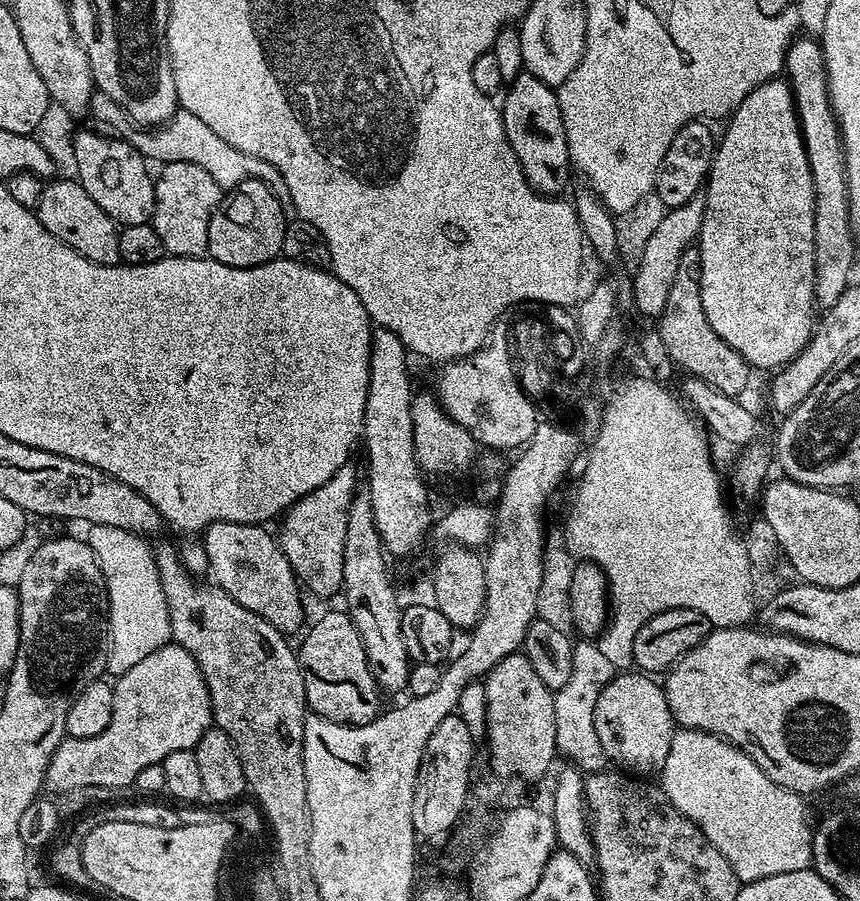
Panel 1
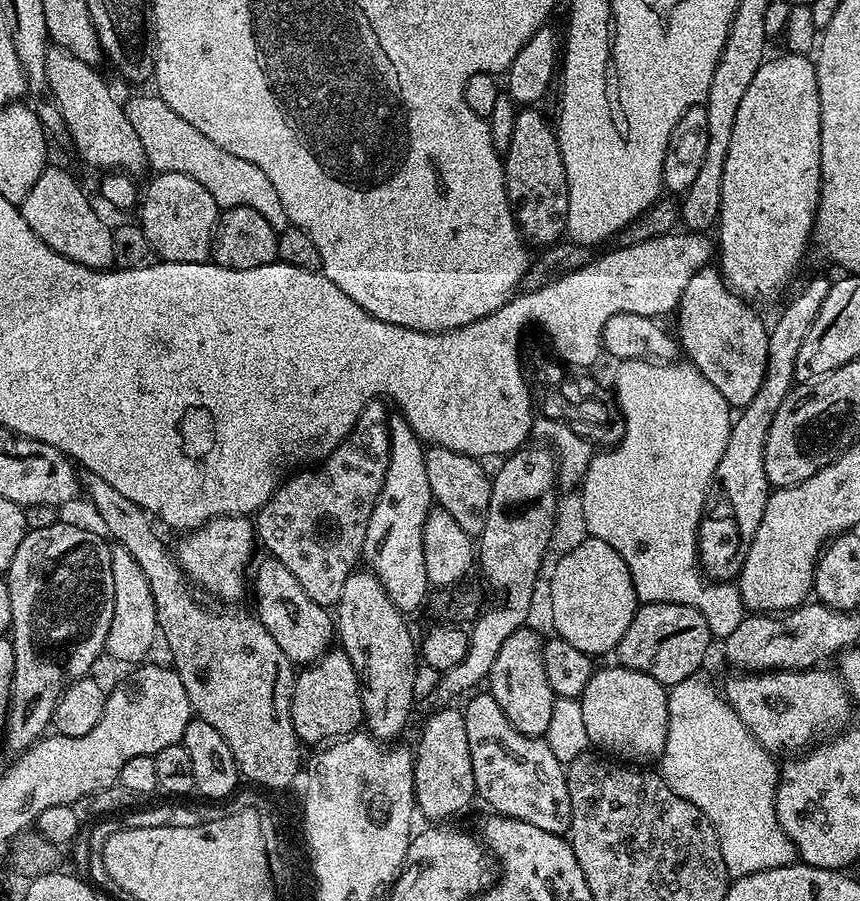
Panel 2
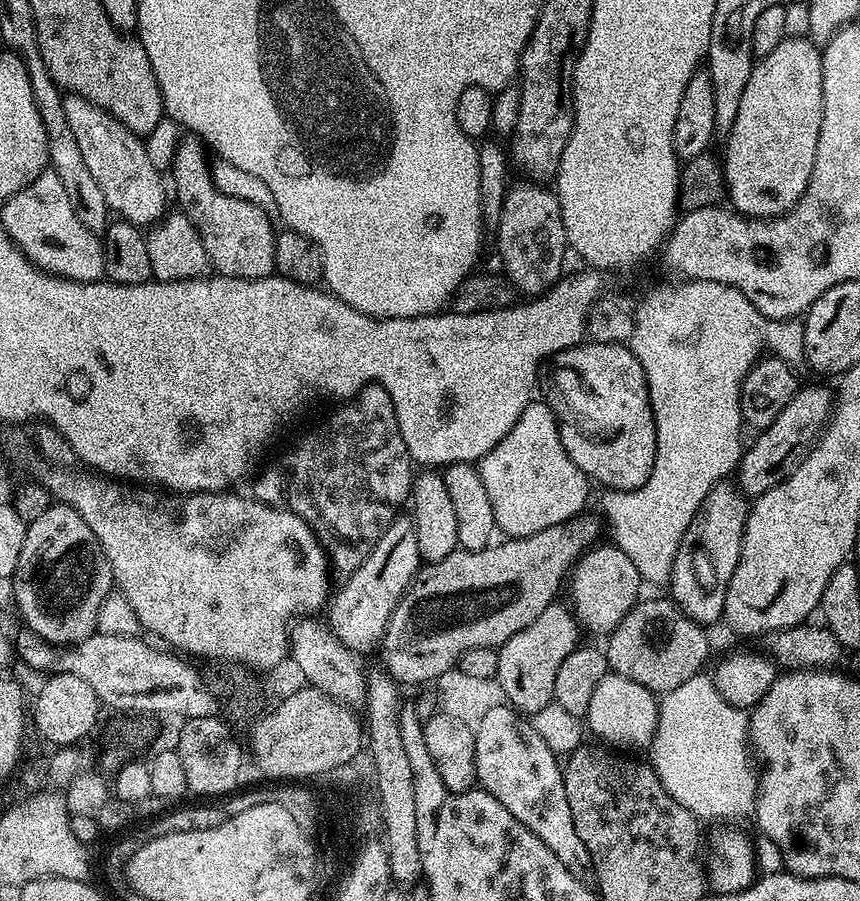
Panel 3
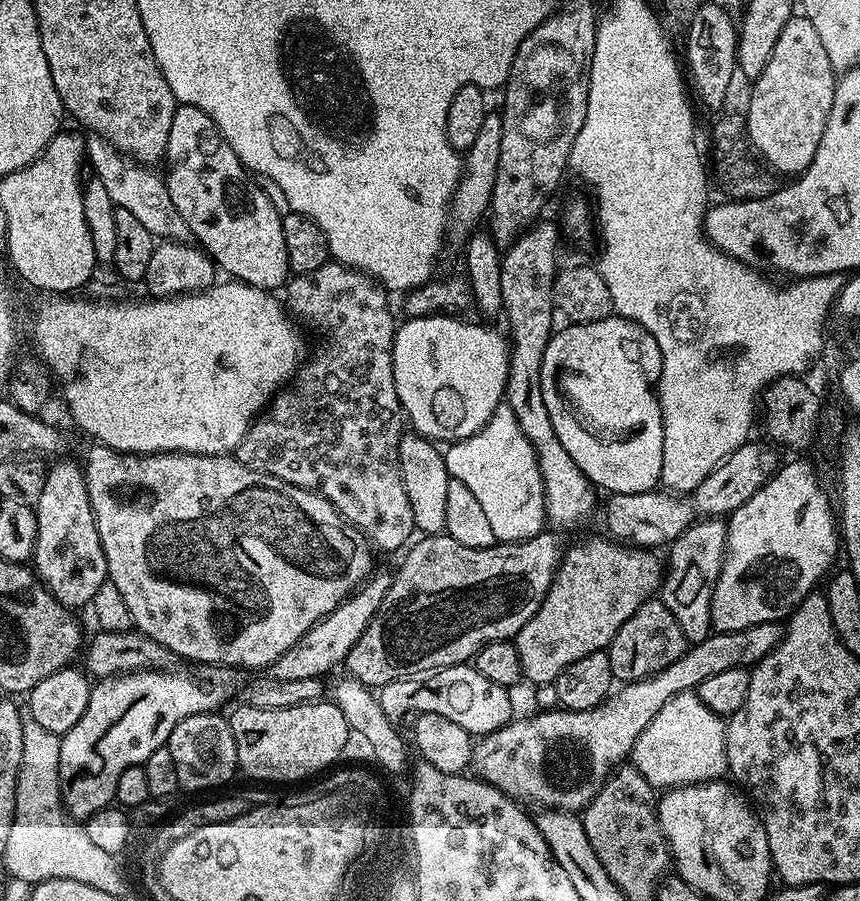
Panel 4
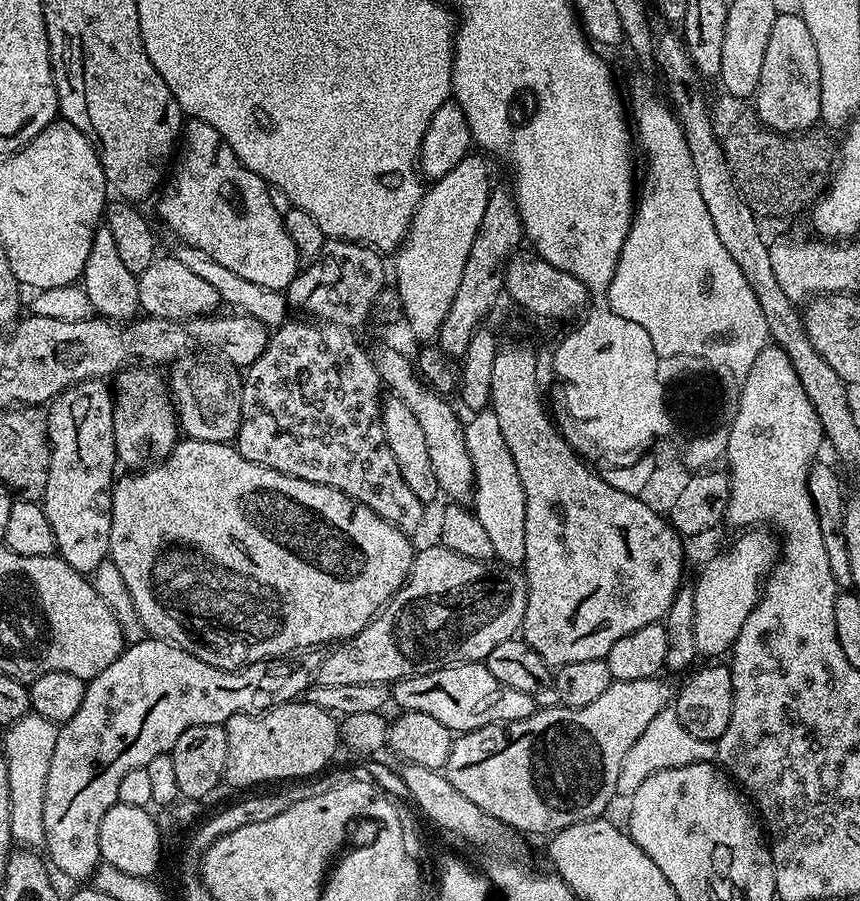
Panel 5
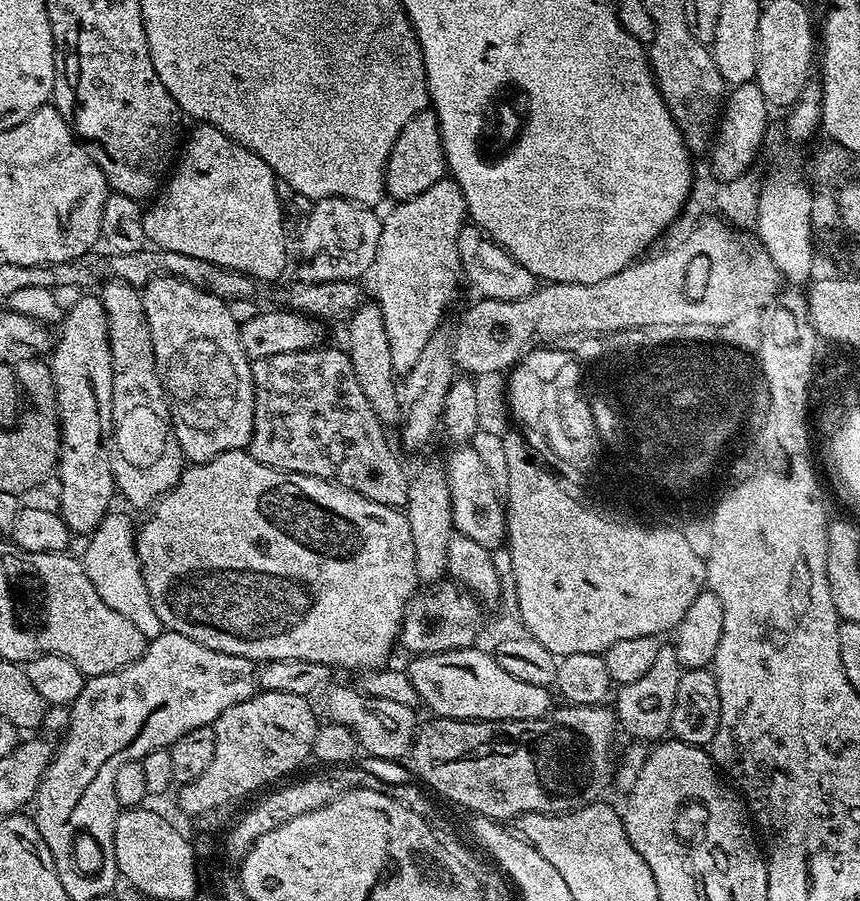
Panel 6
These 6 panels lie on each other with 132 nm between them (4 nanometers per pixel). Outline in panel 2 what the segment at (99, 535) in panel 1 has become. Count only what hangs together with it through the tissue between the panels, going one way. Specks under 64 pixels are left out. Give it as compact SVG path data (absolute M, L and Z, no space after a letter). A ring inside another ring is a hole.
M117 543L111 545L111 550L110 574L114 574L114 618L110 622L104 646L109 657L112 655L114 659L132 666L143 661L147 657L144 655L151 650L152 643L158 640L154 594L150 590L150 582L146 582L146 574L142 574L142 566L134 562L130 550Z

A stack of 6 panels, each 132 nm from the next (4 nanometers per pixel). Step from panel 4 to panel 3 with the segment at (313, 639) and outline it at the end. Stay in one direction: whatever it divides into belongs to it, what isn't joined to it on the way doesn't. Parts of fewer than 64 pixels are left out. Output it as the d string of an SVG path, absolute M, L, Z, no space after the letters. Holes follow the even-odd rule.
M411 519L393 520L376 539L376 543L365 551L360 565L352 569L340 593L331 597L326 608L328 627L350 650L361 654L367 654L371 648L373 651L384 637L394 606L404 596L404 591L421 567L416 531Z

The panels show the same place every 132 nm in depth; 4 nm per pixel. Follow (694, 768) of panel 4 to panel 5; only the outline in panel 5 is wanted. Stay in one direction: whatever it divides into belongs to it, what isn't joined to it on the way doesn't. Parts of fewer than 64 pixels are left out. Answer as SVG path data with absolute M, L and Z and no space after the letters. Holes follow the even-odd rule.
M662 711L654 718L654 722L650 722L650 726L646 726L646 730L642 730L638 742L634 742L634 746L630 746L630 751L626 753L622 770L618 770L616 796L631 798L638 786L642 786L642 782L646 782L646 778L650 778L650 774L658 770L670 770L674 766L703 764L715 760L716 746L713 741L694 738L694 734L690 734L690 730L686 730L686 726L678 722L675 711Z

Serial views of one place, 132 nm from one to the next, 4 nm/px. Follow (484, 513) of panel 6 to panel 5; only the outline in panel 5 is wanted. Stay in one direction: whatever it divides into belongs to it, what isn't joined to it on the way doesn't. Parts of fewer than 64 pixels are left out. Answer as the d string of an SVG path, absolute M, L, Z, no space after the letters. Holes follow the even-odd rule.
M378 345L370 350L371 360L378 370L381 383L393 395L406 402L410 410L417 415L417 421L425 433L426 446L429 447L430 464L438 480L443 495L455 503L467 503L475 491L473 482L473 463L469 450L466 449L464 424L459 420L455 410L445 401L441 393L428 385L420 376L415 363L392 346Z

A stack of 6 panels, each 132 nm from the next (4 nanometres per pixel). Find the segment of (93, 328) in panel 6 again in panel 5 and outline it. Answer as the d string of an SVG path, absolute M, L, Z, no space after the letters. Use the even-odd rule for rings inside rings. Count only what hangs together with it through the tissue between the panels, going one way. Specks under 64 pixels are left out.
M103 379L83 380L62 390L47 405L49 450L49 478L46 483L42 507L54 530L56 552L60 559L74 570L91 574L97 566L109 559L110 526L112 525L112 485L117 479L118 457L114 442L112 405L114 392Z

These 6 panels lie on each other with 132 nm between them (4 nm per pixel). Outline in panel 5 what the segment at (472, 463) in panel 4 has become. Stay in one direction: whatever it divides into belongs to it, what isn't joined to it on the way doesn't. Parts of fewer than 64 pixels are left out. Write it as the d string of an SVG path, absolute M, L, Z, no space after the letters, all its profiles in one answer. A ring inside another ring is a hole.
M490 410L480 411L464 424L466 449L473 463L475 491L471 503L478 522L482 522L487 536L494 546L494 557L503 564L518 566L525 558L526 502L525 490L514 465L514 458L506 445L498 418Z

